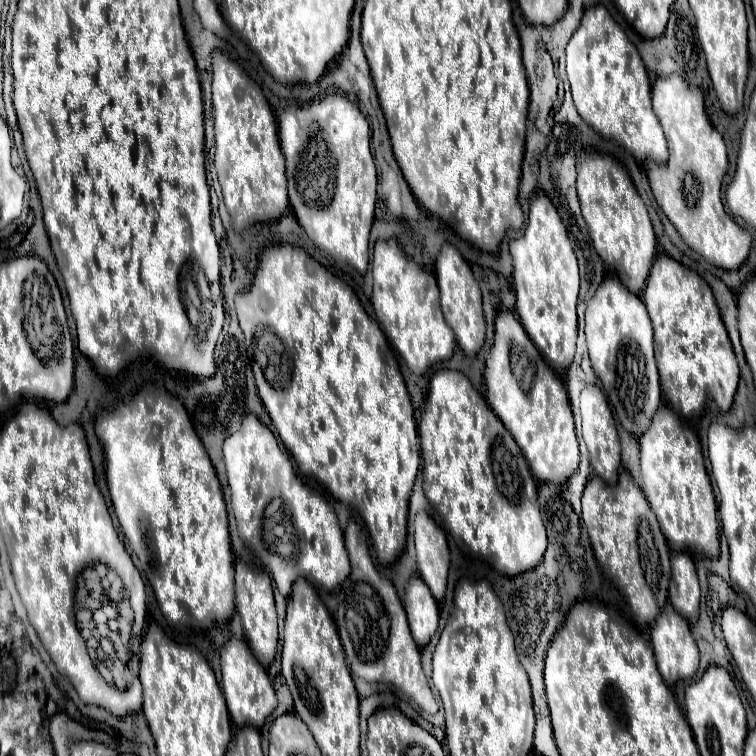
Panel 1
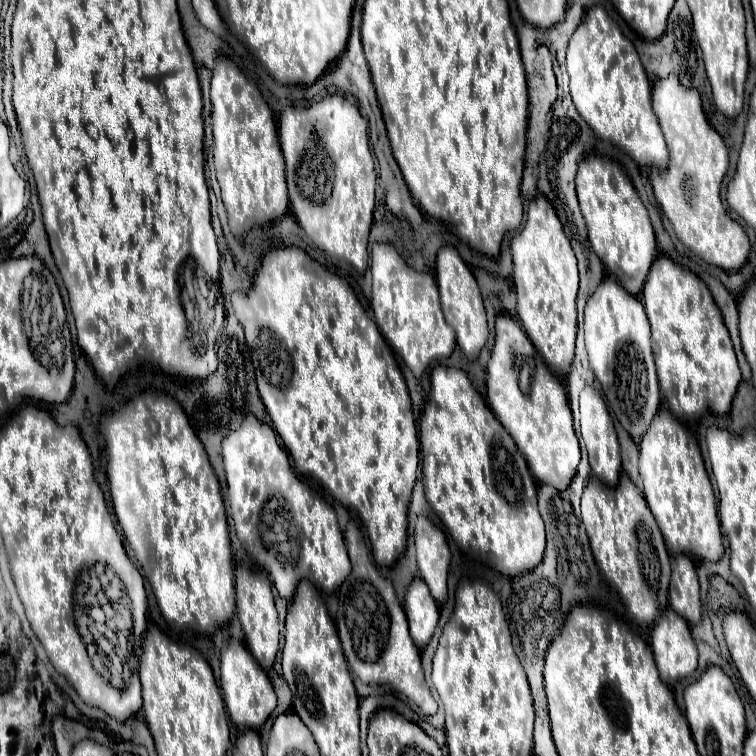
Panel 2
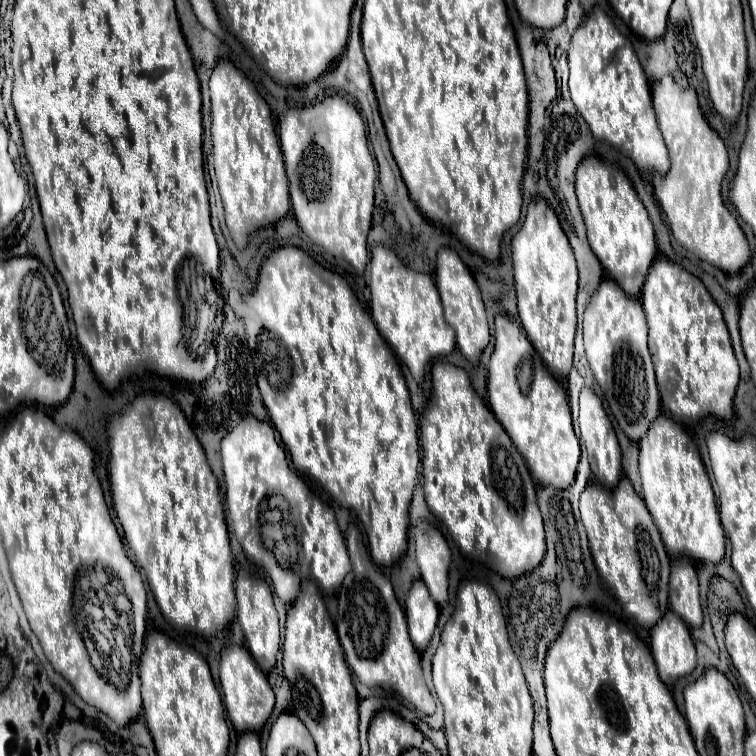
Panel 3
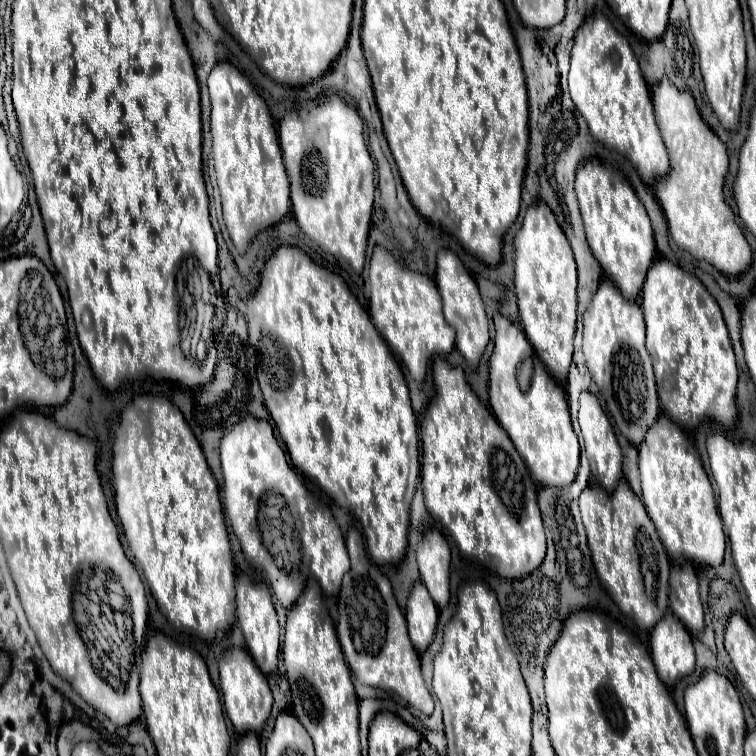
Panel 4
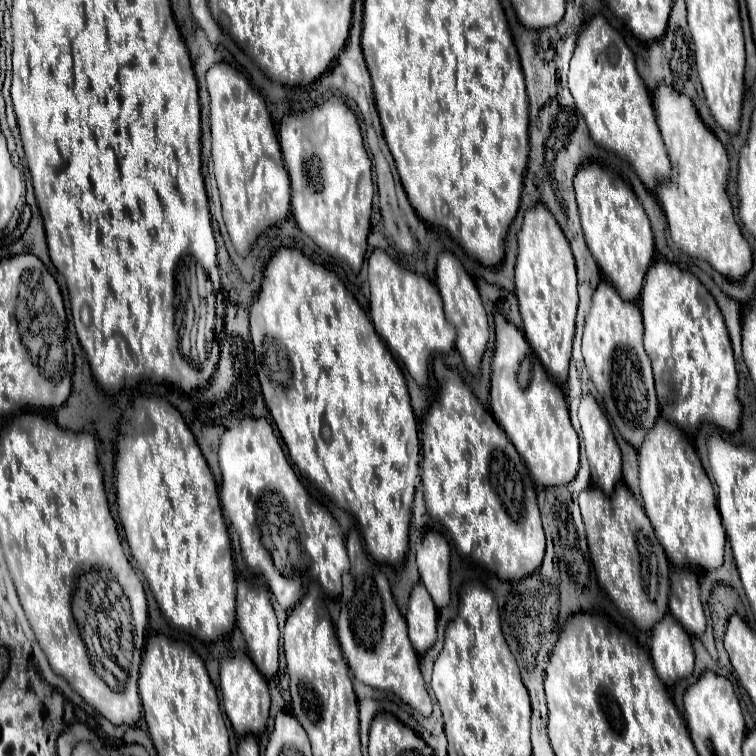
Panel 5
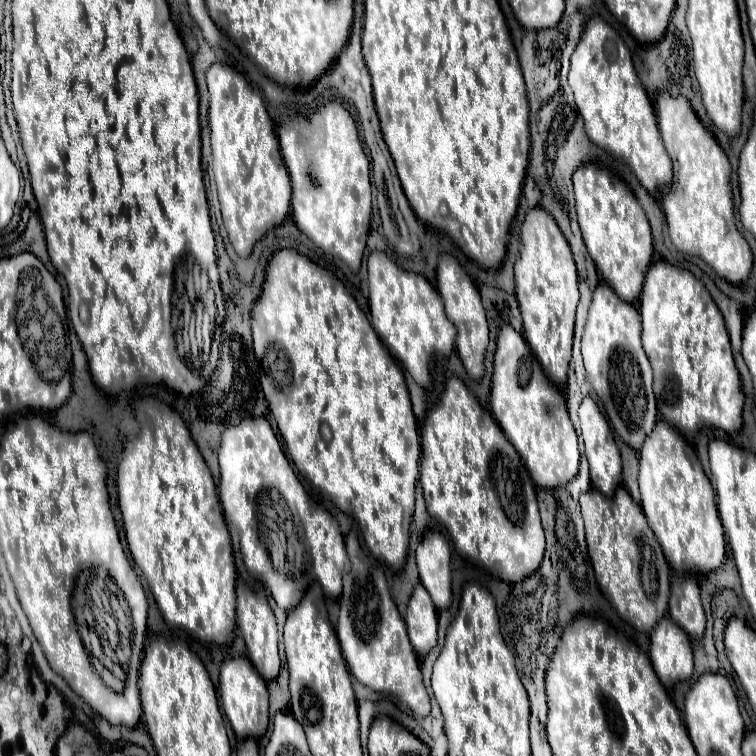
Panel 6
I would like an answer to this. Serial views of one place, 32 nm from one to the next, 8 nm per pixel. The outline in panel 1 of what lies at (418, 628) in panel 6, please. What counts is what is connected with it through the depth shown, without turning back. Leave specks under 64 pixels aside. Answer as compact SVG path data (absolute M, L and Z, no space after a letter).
M414 574L406 586L404 594L404 610L408 614L410 630L420 648L424 648L432 634L438 630L438 604L430 592L430 588Z

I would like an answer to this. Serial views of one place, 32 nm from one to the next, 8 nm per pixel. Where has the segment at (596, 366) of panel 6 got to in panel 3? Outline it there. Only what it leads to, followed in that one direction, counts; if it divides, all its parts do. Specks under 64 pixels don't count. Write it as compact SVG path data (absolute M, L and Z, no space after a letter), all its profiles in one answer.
M604 278L584 310L584 348L596 382L626 436L638 442L660 412L660 394L652 356L648 352L648 324L636 298L624 296L612 278Z

